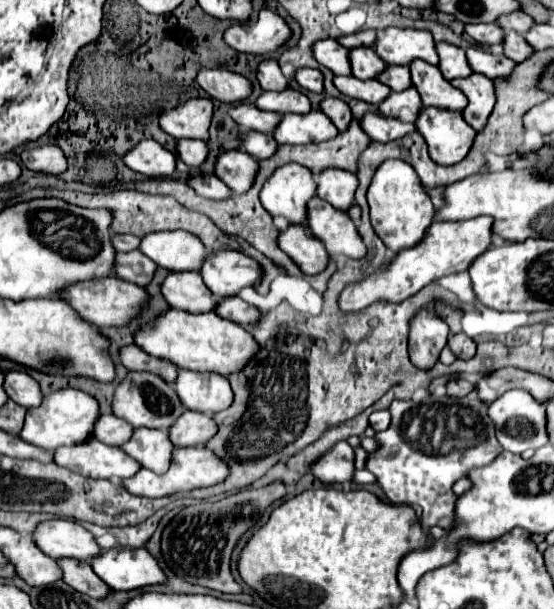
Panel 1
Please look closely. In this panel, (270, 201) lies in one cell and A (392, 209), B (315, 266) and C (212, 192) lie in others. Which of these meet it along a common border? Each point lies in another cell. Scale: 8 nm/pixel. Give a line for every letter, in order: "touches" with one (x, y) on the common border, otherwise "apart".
A: apart
B: touches (298, 224)
C: apart

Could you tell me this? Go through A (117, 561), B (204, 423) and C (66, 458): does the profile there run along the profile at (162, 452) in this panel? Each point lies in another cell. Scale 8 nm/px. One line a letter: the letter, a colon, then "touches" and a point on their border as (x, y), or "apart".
A: apart
B: touches (171, 439)
C: touches (132, 457)

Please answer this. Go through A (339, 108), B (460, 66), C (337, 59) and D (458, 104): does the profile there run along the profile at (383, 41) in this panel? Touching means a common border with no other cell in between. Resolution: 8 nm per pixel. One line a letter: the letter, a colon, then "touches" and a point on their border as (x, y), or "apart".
A: apart
B: touches (437, 54)
C: apart
D: touches (424, 60)

